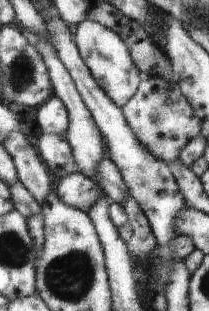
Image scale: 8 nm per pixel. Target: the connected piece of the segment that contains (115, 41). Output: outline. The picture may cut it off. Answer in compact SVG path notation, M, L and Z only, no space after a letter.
M88 19L73 29L73 39L95 82L116 106L123 107L134 96L143 77L130 57L128 44L118 33Z

